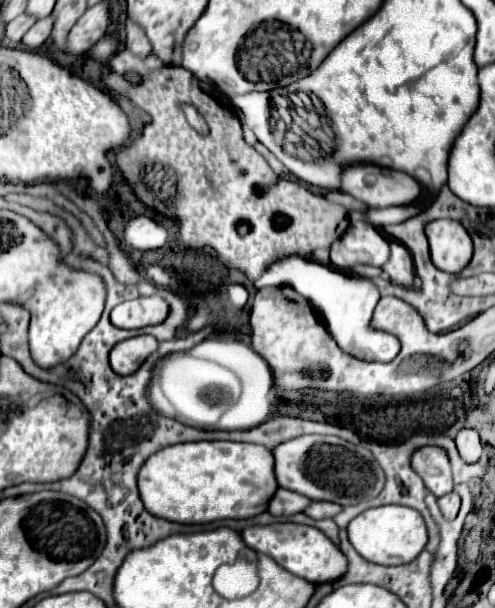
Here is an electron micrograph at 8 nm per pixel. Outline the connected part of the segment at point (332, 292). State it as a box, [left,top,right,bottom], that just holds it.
[272,256,400,362]

